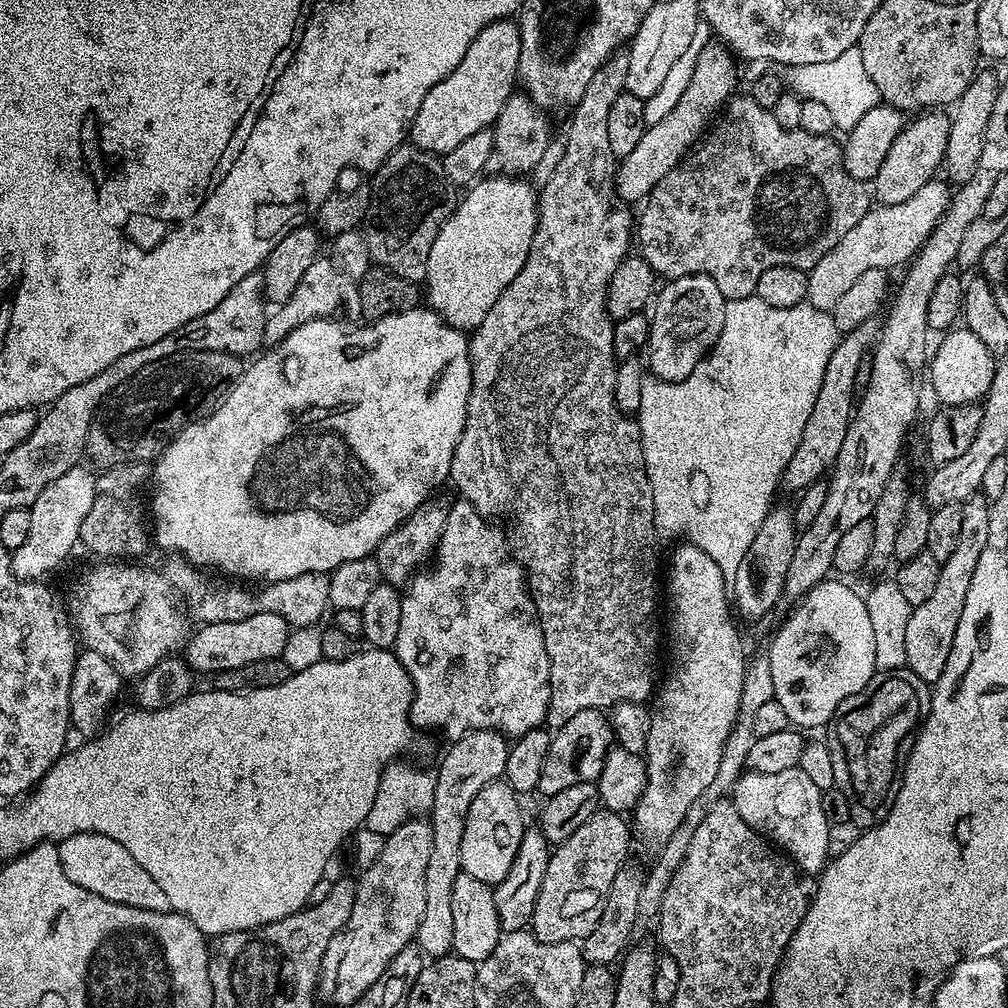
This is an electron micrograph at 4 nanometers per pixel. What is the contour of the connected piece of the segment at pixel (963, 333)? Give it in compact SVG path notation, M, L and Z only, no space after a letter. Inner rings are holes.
M953 327L939 337L940 345L935 345L930 356L930 376L932 372L932 392L941 401L941 405L957 408L963 404L975 404L983 401L990 390L994 378L997 357L978 339L969 328Z

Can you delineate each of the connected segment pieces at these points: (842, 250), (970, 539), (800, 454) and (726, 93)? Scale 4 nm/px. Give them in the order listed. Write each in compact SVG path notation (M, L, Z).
M934 178L926 182L926 186L922 186L918 194L906 198L906 202L869 207L862 222L858 222L858 226L851 228L847 234L842 234L842 242L838 242L838 246L834 246L834 250L826 253L808 272L807 303L823 312L831 312L838 298L846 294L850 282L857 280L858 274L871 268L893 270L899 264L907 265L948 209L950 188L941 180Z
M977 494L964 501L962 505L962 530L958 537L958 546L950 553L950 558L943 560L938 574L938 583L926 602L915 605L910 614L910 622L906 622L906 667L918 678L922 678L929 686L934 686L946 667L946 658L950 658L950 646L954 646L954 634L958 634L958 618L962 618L962 606L966 606L966 593L970 591L970 581L974 578L974 570L978 566L978 558L982 558L982 549L986 547L986 538L990 534L990 504L983 495Z
M873 318L841 335L838 346L827 363L826 374L818 390L818 398L814 398L814 410L810 410L810 418L806 418L802 442L798 442L798 450L794 450L790 462L784 468L782 484L786 487L803 490L814 481L831 473L832 465L838 458L838 450L842 450L842 442L846 442L848 422L852 419L854 401L858 396L854 388L854 374L859 370L859 363L869 355L871 349L875 348L881 327L881 321Z
M715 43L701 50L700 57L692 68L692 81L681 90L676 105L661 120L656 120L653 124L651 121L645 127L642 138L638 138L638 146L634 146L634 150L630 150L630 154L619 161L614 192L619 199L621 196L625 200L621 200L625 205L632 206L635 200L647 201L654 186L658 186L658 182L662 182L662 178L666 178L666 174L670 174L670 170L674 170L674 166L678 166L682 157L687 156L705 135L709 127L708 119L720 107L721 111L737 91L737 61L723 43Z

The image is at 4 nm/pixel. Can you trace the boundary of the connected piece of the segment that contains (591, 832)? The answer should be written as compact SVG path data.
M598 810L586 818L585 824L578 826L566 842L551 849L542 890L538 890L538 902L534 902L532 935L547 944L563 940L583 942L590 930L598 926L598 918L604 909L604 895L610 890L610 882L614 882L614 874L618 874L627 861L624 859L628 856L628 843L633 833L629 821L627 824L624 820L627 819L619 812Z

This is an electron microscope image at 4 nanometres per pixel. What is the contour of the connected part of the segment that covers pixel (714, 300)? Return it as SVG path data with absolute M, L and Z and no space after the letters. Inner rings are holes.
M702 274L669 279L665 284L668 285L659 289L650 312L652 325L646 345L646 368L657 380L684 380L718 342L726 301L722 290L714 286L714 278Z

